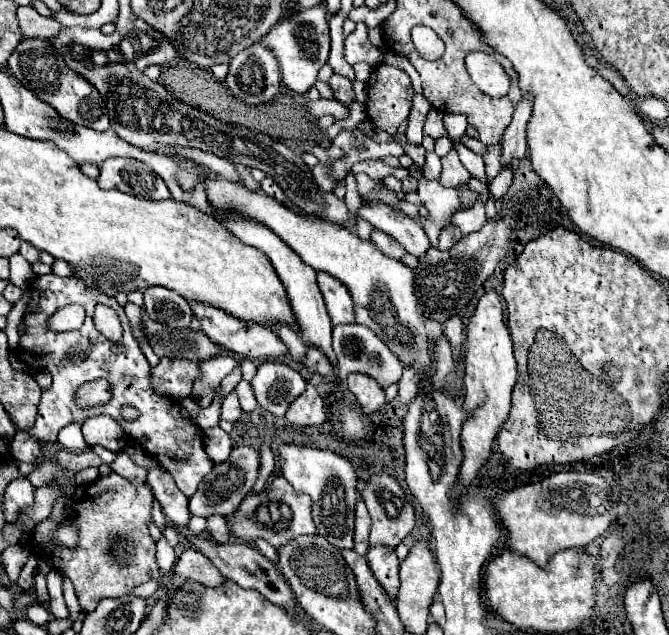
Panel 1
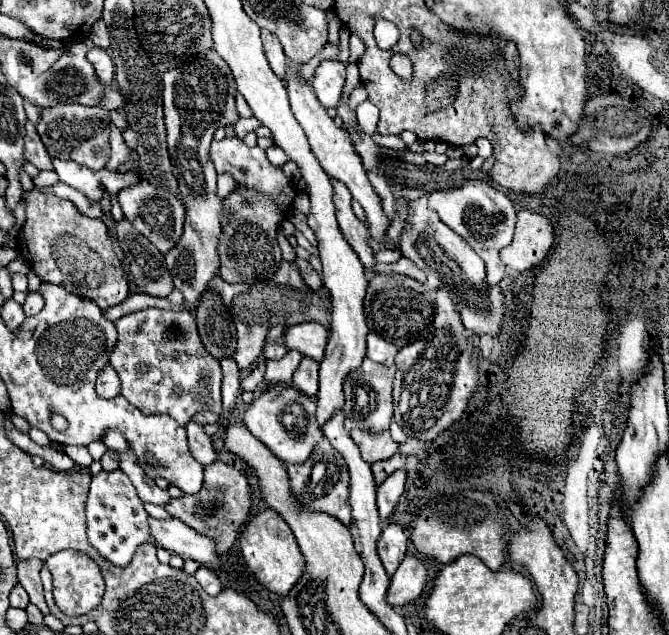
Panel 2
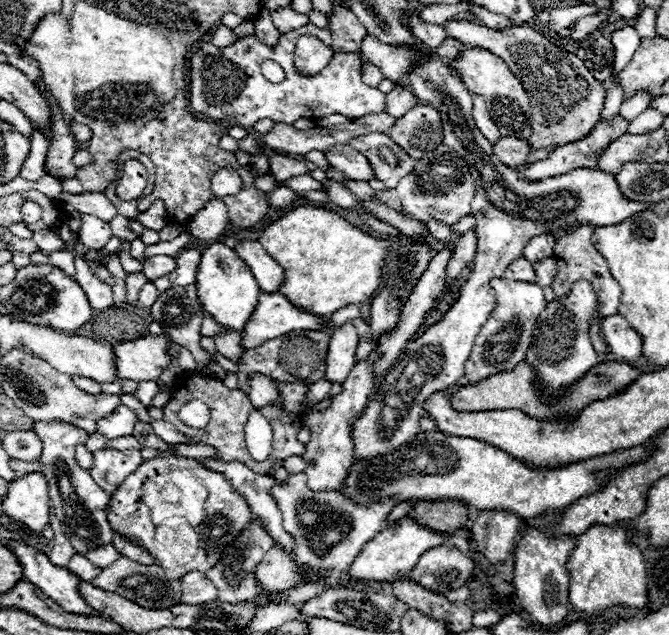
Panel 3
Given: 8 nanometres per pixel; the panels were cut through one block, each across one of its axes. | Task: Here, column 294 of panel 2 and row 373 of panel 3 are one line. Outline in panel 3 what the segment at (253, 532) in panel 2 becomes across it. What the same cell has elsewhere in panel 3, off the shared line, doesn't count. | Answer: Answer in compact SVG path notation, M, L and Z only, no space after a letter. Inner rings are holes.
M580 280L570 288L568 296L554 298L538 316L534 342L526 354L526 362L534 364L546 392L562 392L566 386L582 378L594 364L598 364L598 354L588 336L588 328L598 308L596 298L598 296L594 294L592 284L588 280Z

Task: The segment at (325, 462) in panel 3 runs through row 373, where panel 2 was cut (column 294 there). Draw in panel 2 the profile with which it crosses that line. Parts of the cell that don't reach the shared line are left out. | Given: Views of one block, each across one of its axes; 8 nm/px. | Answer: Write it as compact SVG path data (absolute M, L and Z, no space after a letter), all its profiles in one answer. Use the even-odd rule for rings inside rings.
M290 350L284 358L280 360L266 360L266 372L264 372L264 382L268 386L274 384L284 384L290 386L292 384L292 374L298 368L302 360L302 354L296 350Z

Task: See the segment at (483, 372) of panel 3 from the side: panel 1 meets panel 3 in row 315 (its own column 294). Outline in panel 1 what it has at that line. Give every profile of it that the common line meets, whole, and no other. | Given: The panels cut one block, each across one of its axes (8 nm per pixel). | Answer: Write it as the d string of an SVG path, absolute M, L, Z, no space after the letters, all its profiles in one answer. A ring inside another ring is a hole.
M274 478L268 486L268 492L258 492L258 494L248 494L240 506L234 510L232 516L226 518L232 536L254 544L258 538L266 540L274 548L280 548L288 544L290 540L302 536L302 534L316 534L312 516L310 516L310 498L306 494L296 494L294 488L282 478Z

